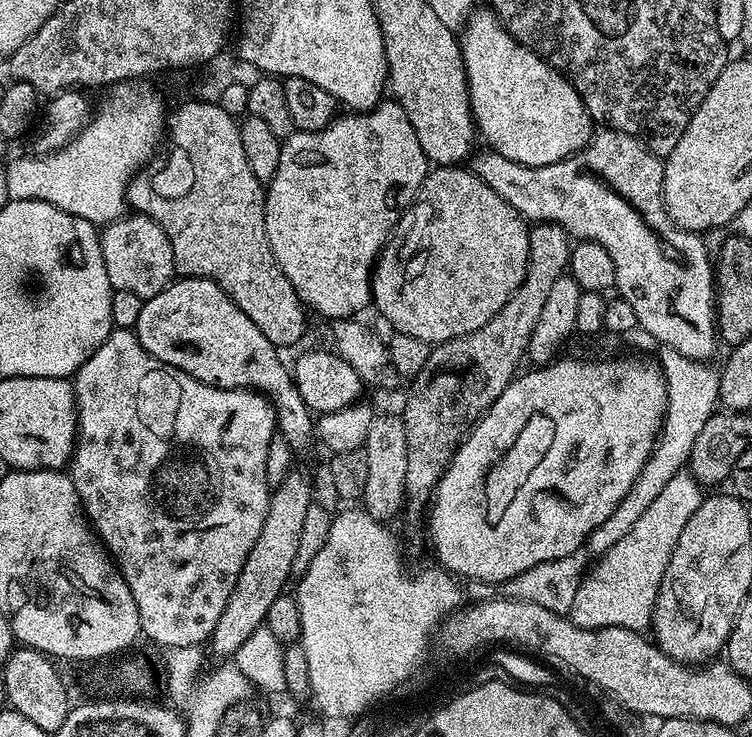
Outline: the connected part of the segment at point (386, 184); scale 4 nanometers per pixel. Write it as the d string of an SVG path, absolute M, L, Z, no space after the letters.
M385 99L368 112L352 112L344 115L348 116L337 115L331 123L317 132L295 131L281 143L278 170L271 182L266 185L264 198L266 238L270 242L270 250L282 274L286 274L290 286L294 286L301 302L311 311L313 308L318 315L325 316L325 321L328 322L359 317L361 315L359 312L372 304L372 269L376 267L376 262L380 259L380 251L384 249L384 245L388 243L392 232L396 229L396 223L411 209L417 194L420 193L422 182L430 171L430 161L418 142L418 134L414 134L414 126L410 126L410 118L406 118L406 110L402 110L402 106L397 104L395 99Z

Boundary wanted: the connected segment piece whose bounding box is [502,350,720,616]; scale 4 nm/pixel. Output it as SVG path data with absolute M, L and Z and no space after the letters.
M664 350L661 353L660 360L658 359L658 367L664 373L666 398L668 399L666 414L664 415L664 427L660 429L660 434L656 438L656 445L652 448L652 456L646 462L646 466L642 466L642 474L638 474L630 494L626 494L626 498L622 498L622 502L618 502L618 510L614 510L614 514L610 514L610 518L606 518L606 522L602 522L602 526L598 526L598 530L590 533L586 542L582 546L578 546L578 550L574 550L574 554L566 554L566 558L558 558L554 562L535 564L516 579L507 580L502 586L503 595L507 599L525 600L538 606L544 606L546 610L550 610L559 616L568 616L574 606L574 594L578 594L578 586L584 581L585 572L601 556L608 553L610 546L615 546L619 540L626 538L626 534L630 534L630 530L634 530L634 522L638 522L638 518L642 518L642 514L652 505L654 498L658 498L658 494L662 494L663 488L670 483L670 478L674 478L674 474L687 469L690 450L694 450L694 442L698 438L698 433L701 432L702 426L706 426L706 422L712 417L713 412L717 411L720 399L720 377L713 369L711 372L707 368L709 366L707 363L691 360L677 352Z

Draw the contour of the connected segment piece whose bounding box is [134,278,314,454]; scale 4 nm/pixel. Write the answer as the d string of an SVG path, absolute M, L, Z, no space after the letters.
M176 278L167 288L163 288L154 298L144 301L142 314L138 314L135 326L136 337L142 346L154 358L219 388L250 388L262 396L267 396L276 411L276 426L279 435L290 442L293 453L300 451L314 440L314 413L302 402L302 394L298 394L298 386L292 380L289 365L280 361L281 353L275 344L242 314L242 310L226 293L213 282L199 278Z

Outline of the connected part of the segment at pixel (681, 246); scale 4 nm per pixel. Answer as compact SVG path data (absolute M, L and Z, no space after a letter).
M611 130L597 131L582 153L584 162L589 167L596 168L602 175L612 180L612 184L629 196L632 203L636 204L648 220L660 229L661 235L684 254L684 258L688 260L684 264L684 284L692 284L692 280L714 280L714 264L711 259L708 261L708 248L704 245L705 237L699 232L682 230L678 227L670 218L668 207L664 205L664 161L661 157L655 156L641 140L636 140L630 134Z

